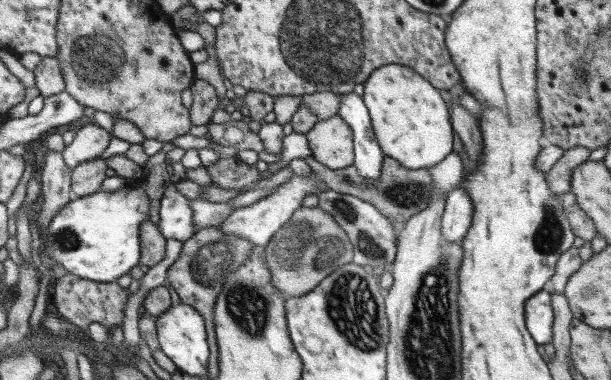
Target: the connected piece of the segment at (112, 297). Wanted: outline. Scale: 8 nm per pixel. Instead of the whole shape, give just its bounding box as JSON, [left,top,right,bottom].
[52,273,132,330]

